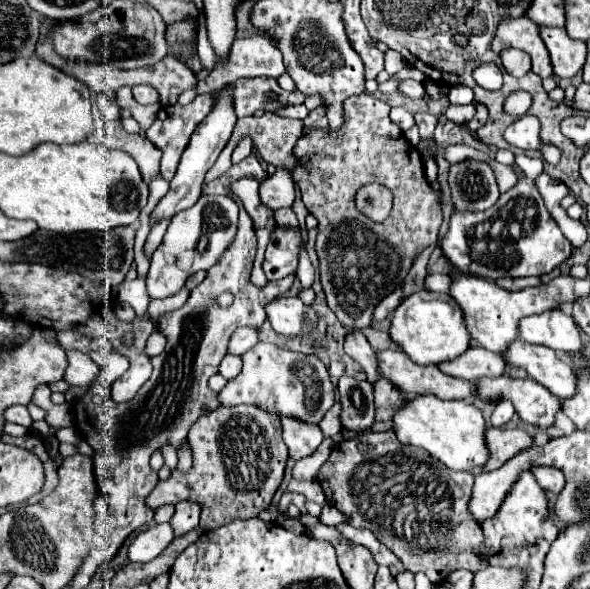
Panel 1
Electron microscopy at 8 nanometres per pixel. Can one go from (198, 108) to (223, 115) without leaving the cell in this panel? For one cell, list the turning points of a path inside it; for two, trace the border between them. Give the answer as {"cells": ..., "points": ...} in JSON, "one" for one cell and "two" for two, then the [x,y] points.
{"cells":"two","points":[[180,160],[194,130],[219,104],[222,90]]}

